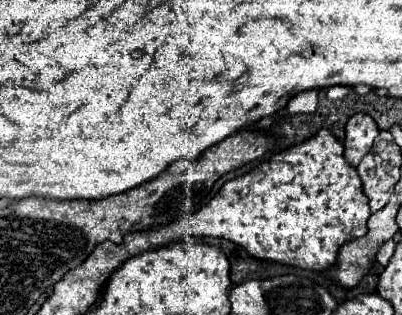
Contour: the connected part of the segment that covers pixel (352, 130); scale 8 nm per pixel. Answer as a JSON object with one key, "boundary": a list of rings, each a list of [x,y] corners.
{"boundary":[[[353,115],[345,125],[345,159],[357,167],[361,157],[369,153],[375,137],[379,135],[379,127],[369,115]]]}

